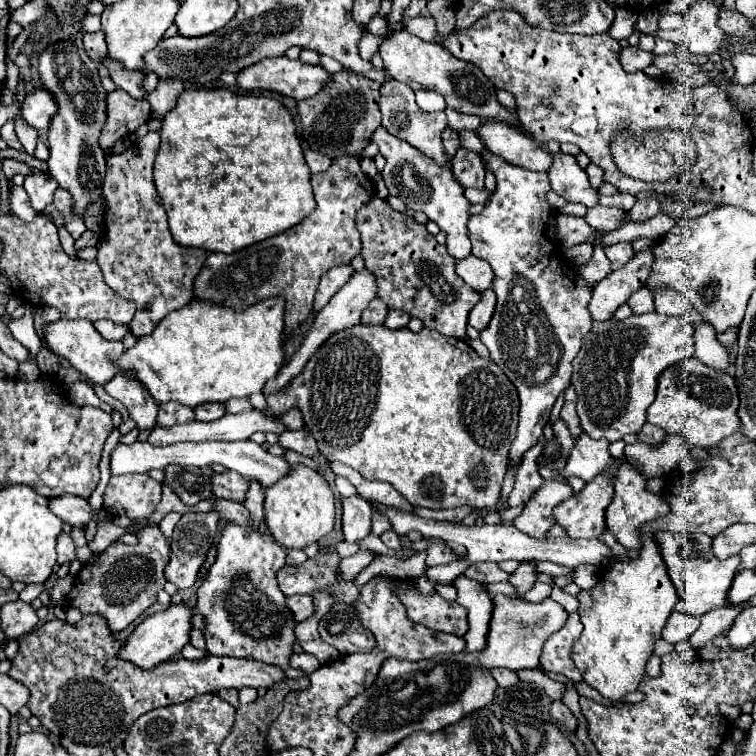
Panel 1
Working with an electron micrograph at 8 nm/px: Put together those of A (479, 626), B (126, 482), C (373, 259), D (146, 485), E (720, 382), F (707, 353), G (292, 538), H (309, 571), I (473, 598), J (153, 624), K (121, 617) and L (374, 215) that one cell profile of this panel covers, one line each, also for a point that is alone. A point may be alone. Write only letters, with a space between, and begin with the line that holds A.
A I
B D
C L
E
F
G
H
J
K

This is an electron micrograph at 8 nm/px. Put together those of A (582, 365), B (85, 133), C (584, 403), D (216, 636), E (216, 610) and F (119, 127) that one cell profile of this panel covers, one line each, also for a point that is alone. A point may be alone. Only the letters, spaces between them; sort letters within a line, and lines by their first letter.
A C
B
D E
F

